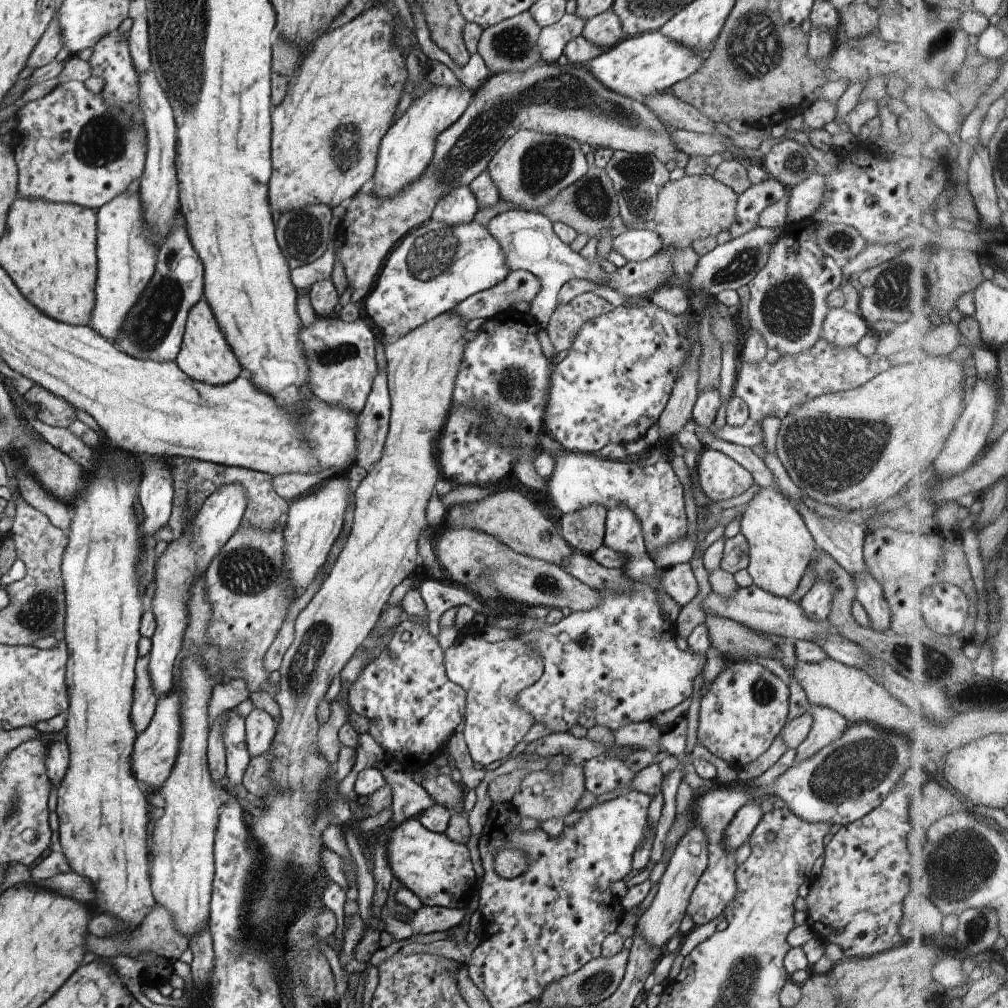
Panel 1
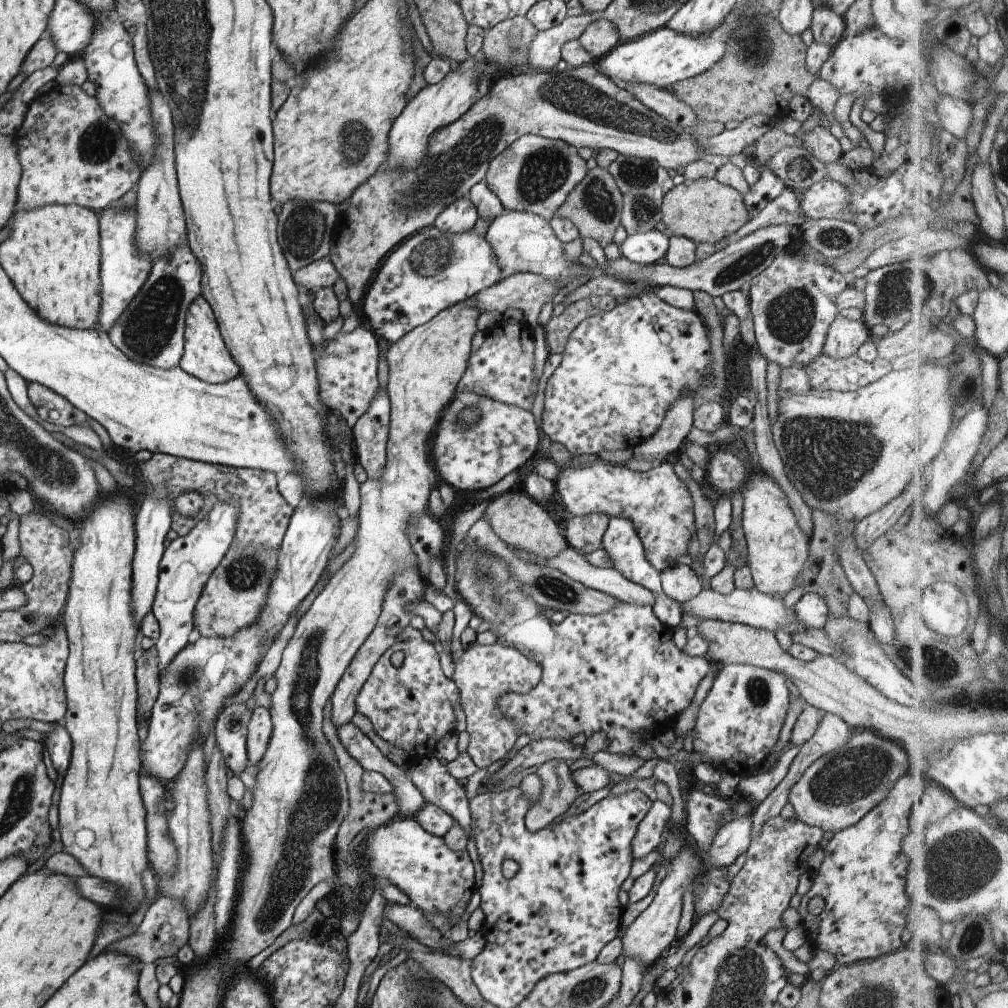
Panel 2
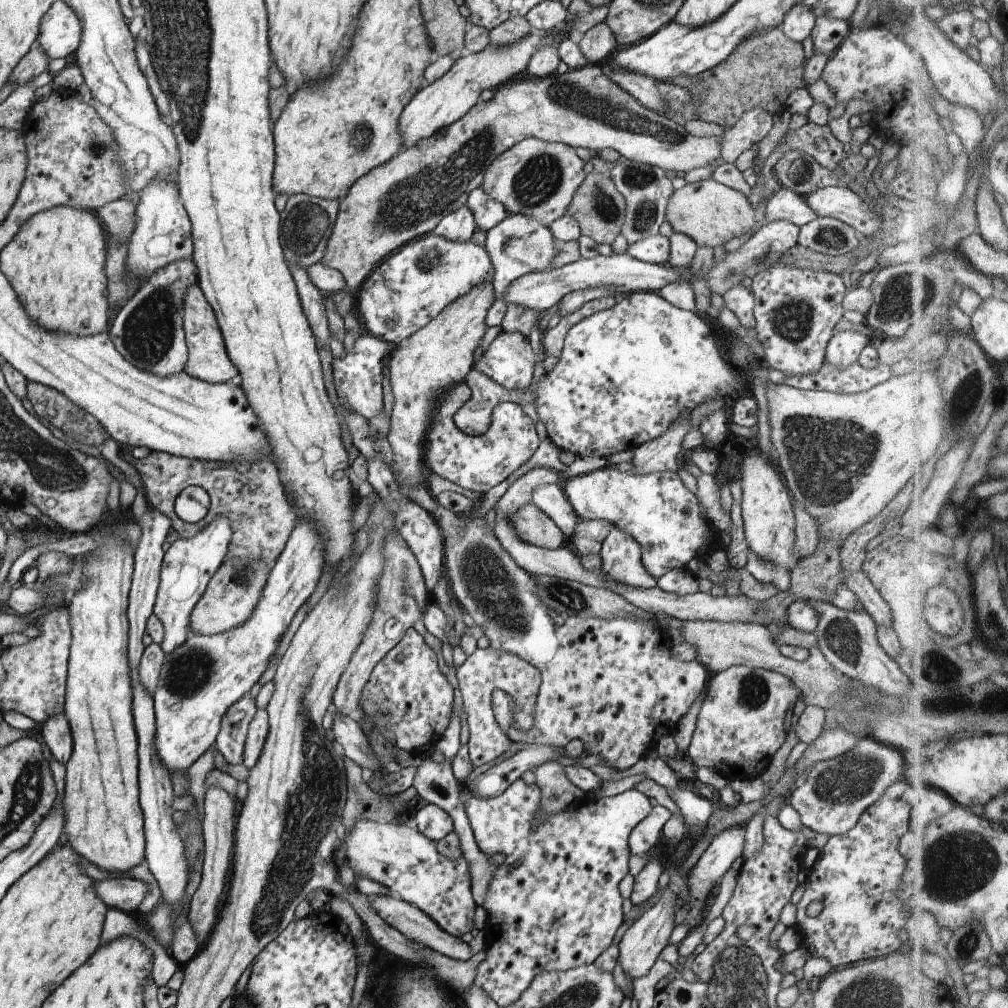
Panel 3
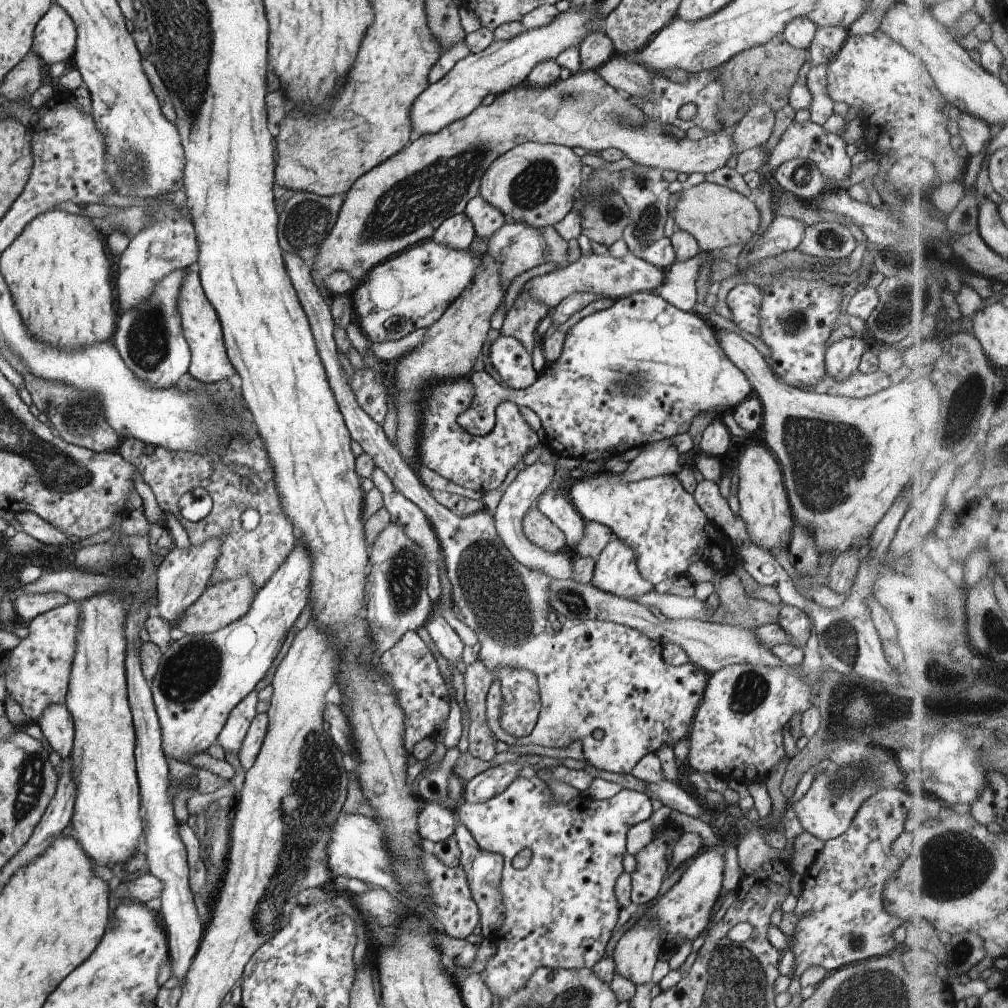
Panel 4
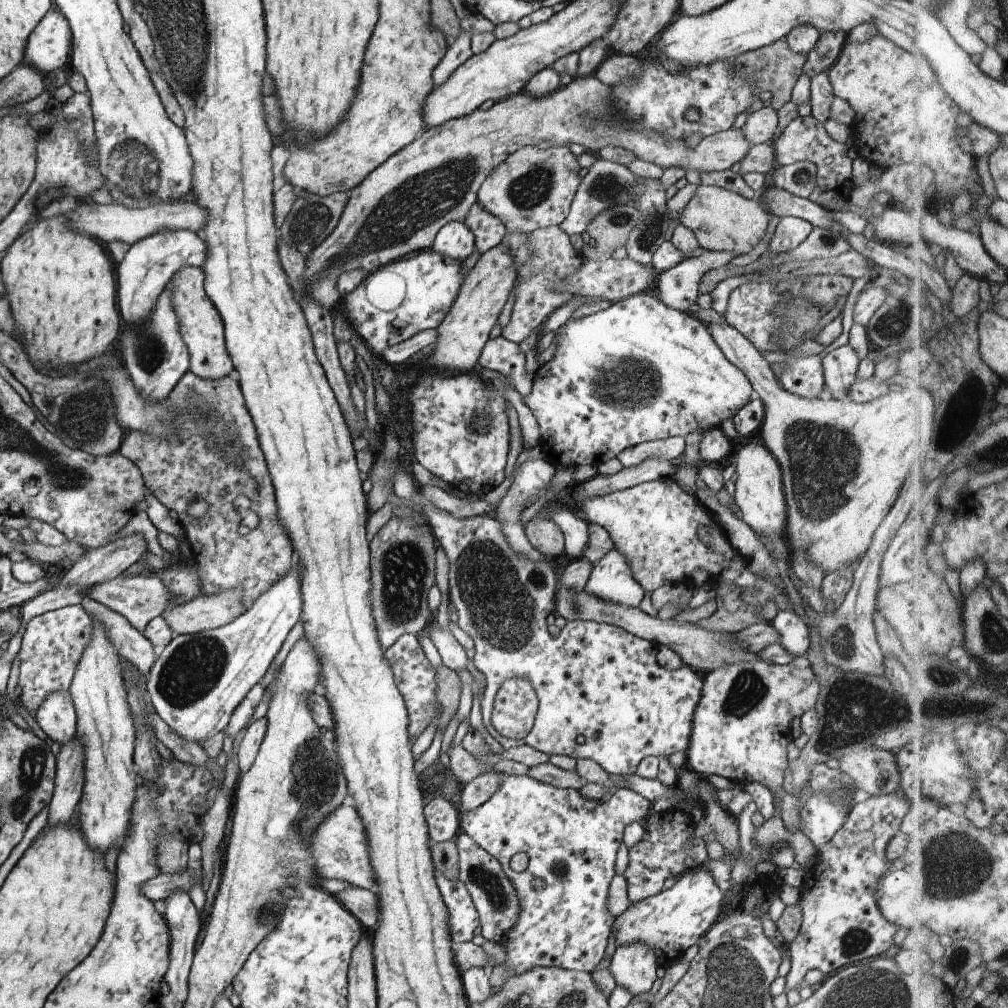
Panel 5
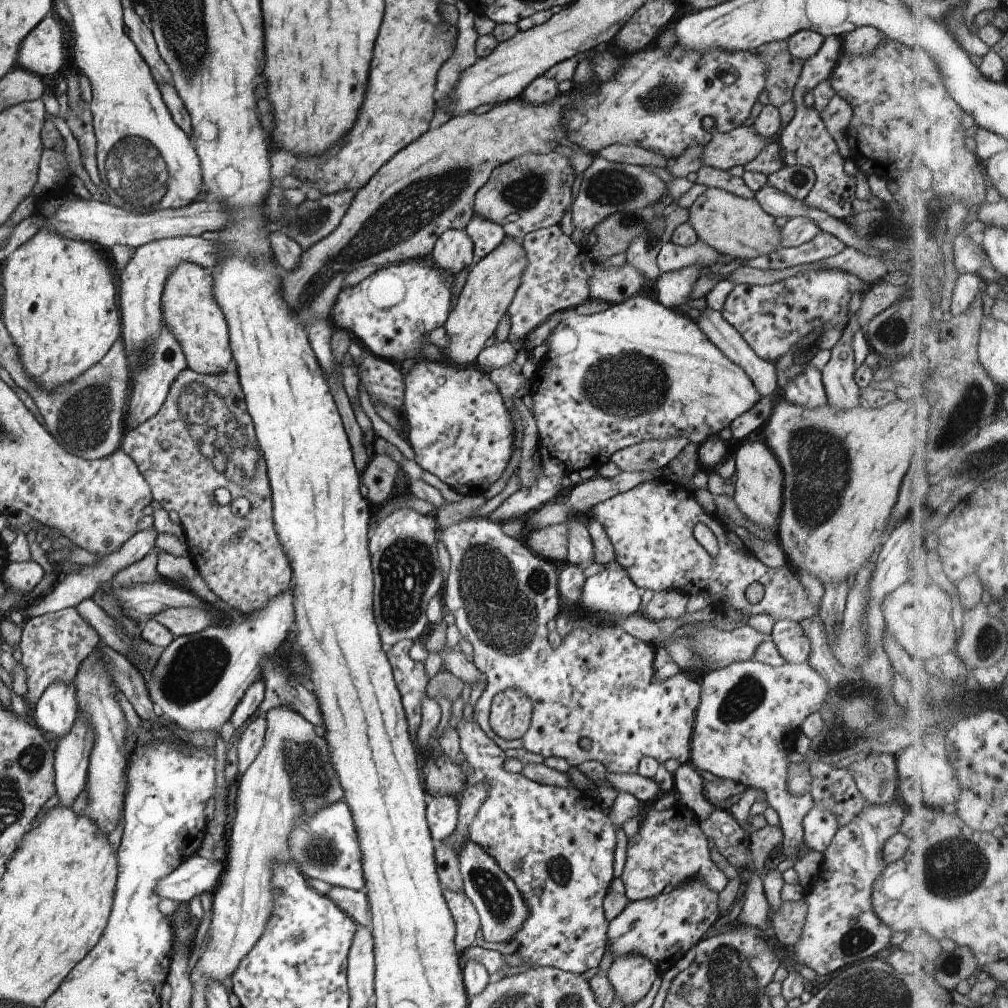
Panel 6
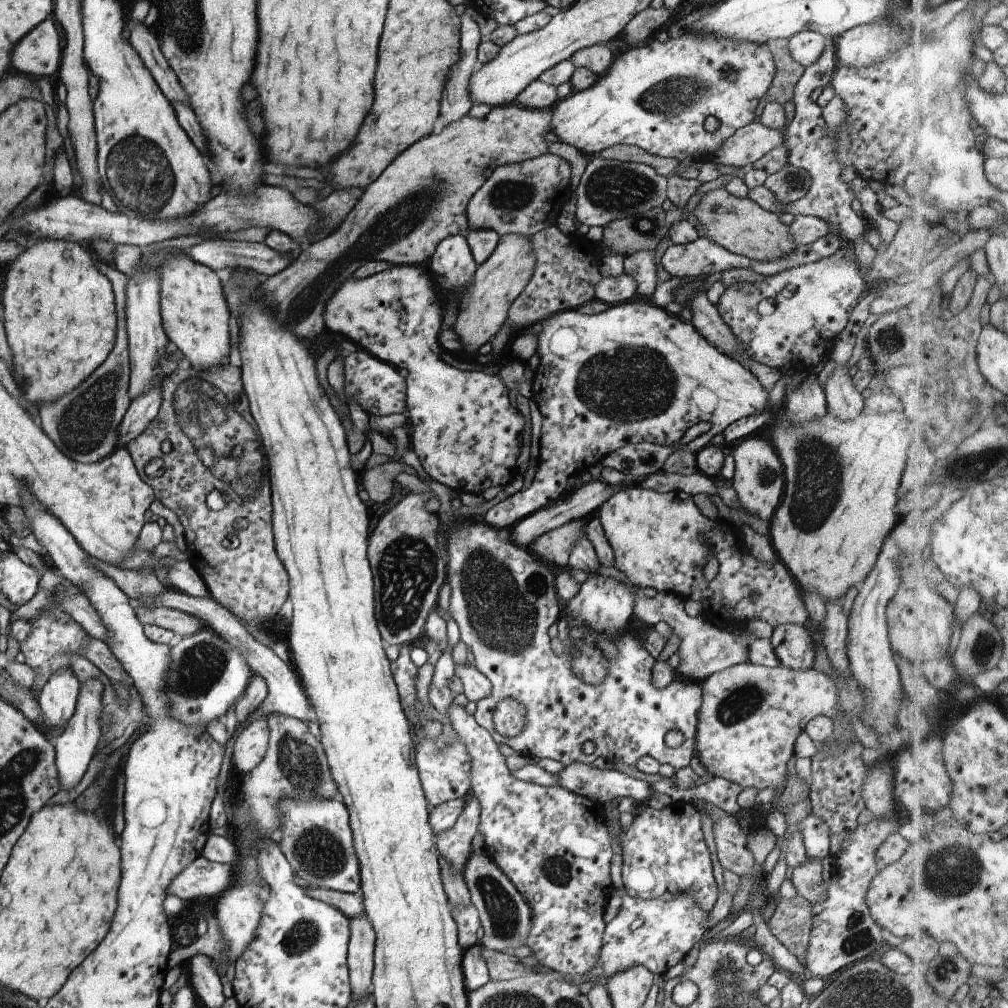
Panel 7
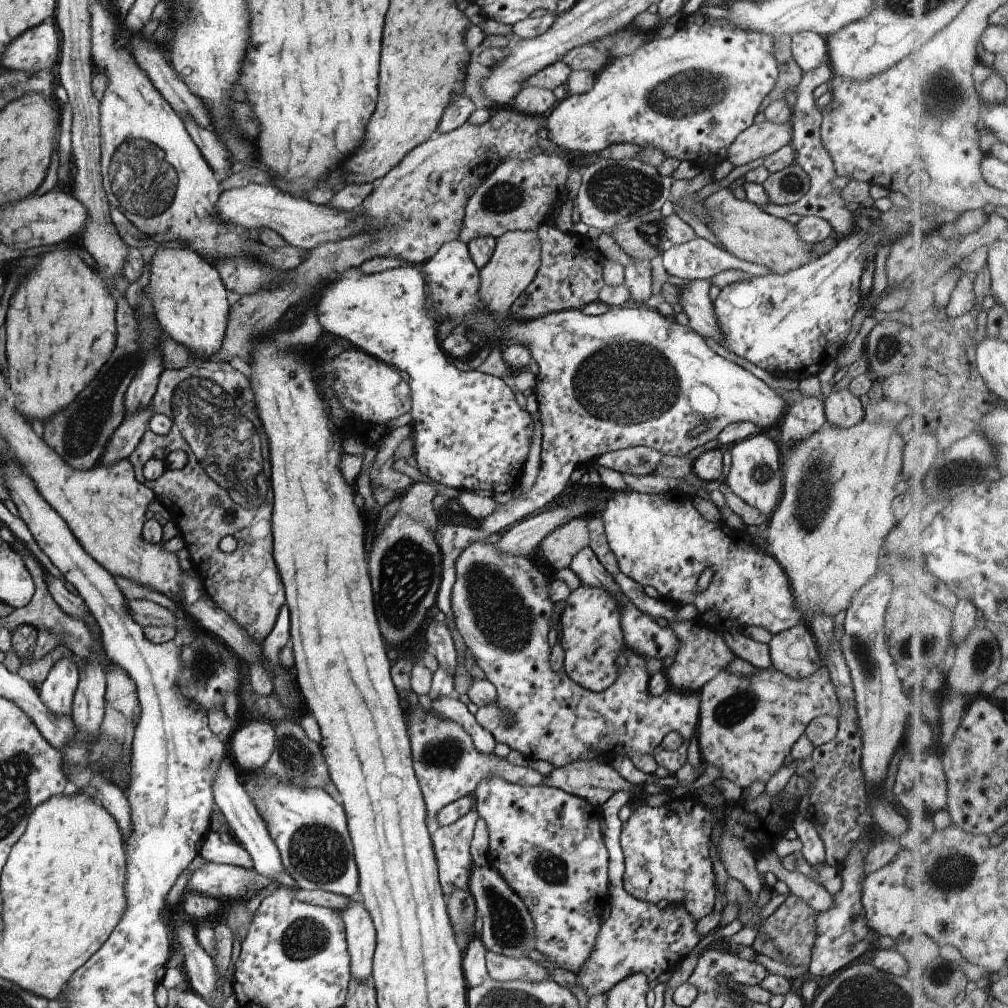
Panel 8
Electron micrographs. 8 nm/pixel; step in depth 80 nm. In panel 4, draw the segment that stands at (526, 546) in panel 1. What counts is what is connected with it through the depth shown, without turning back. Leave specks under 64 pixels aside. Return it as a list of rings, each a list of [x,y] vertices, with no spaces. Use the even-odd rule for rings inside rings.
[[[531,507],[522,520],[524,536],[535,546],[559,552],[566,545],[564,534],[537,507]]]

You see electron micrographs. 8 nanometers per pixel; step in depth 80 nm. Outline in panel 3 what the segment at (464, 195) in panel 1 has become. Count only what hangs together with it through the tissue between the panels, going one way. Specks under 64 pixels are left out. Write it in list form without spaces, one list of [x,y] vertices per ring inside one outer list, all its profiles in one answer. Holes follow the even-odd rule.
[[[462,206],[454,212],[446,214],[434,228],[433,234],[442,236],[446,240],[468,242],[468,240],[471,240],[476,228],[472,210],[468,206]]]

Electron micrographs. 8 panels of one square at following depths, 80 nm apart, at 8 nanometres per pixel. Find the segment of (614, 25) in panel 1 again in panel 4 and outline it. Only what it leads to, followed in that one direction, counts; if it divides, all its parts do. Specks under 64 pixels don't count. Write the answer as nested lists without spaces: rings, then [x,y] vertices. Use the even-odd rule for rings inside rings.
[[[602,27],[590,32],[577,48],[582,60],[581,70],[597,70],[616,54],[614,42],[603,32]]]

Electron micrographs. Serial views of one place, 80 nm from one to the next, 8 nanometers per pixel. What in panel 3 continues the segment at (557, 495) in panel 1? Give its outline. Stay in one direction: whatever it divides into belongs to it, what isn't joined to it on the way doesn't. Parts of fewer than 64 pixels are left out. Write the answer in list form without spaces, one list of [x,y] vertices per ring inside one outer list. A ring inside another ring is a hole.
[[[606,465],[600,470],[571,478],[564,494],[580,520],[601,519],[615,528],[626,530],[640,544],[642,564],[656,581],[668,570],[685,568],[696,556],[726,550],[730,544],[729,532],[710,528],[702,518],[699,501],[684,487],[677,472],[633,474]]]

